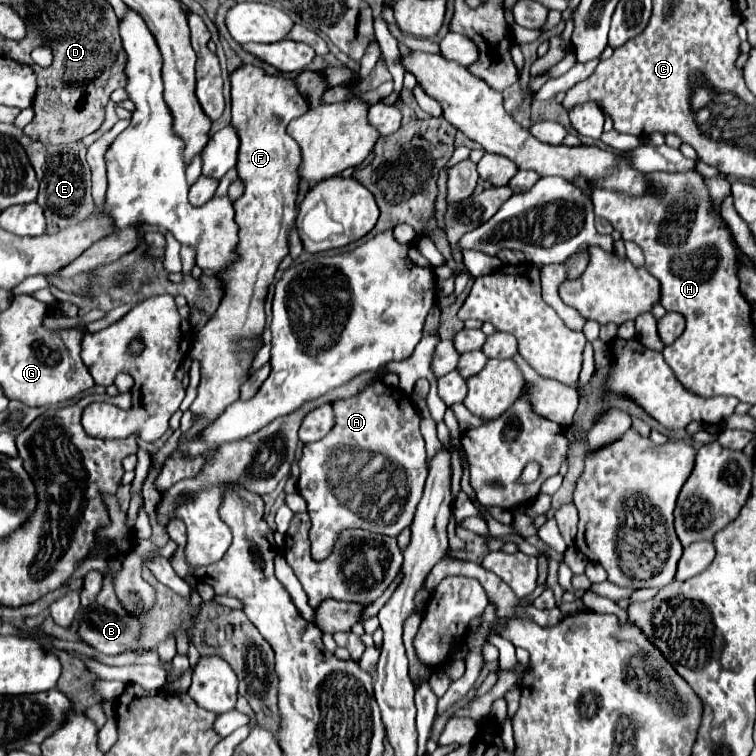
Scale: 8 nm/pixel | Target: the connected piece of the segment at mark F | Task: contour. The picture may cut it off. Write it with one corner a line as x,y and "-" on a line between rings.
241,65
237,71
231,73
231,127
235,127
237,135
239,135
239,161
237,161
237,171
239,171
239,179
245,185
245,193
233,203
235,207
235,221
239,225
239,245
237,245
237,253
241,255
241,259
231,267
231,271
227,271
225,279
227,279
227,293
223,295
223,301
217,309
217,313
209,319
207,325
203,325
197,333
195,339
191,343
191,351
189,355
199,359
201,363
201,383
197,389
197,399
191,405
191,411
199,415
197,423
181,437
181,439
191,439
193,435
197,435
207,423
211,423
227,405
231,405
233,401
239,399
239,387
245,381
247,369
253,361
251,355
233,355
231,353
231,339
241,339
241,337
259,337
263,333
265,327
265,311
263,311
263,301
267,295
267,287
271,285
277,265
281,263
281,259
289,253
287,249
287,237
295,223
297,217
297,185
299,185
299,175
297,175
297,167
299,167
299,145
285,133
289,121
301,117
303,113
307,113
307,105
301,97
301,93
297,91
295,83
289,77
271,77
267,75
263,69
253,67
253,65

